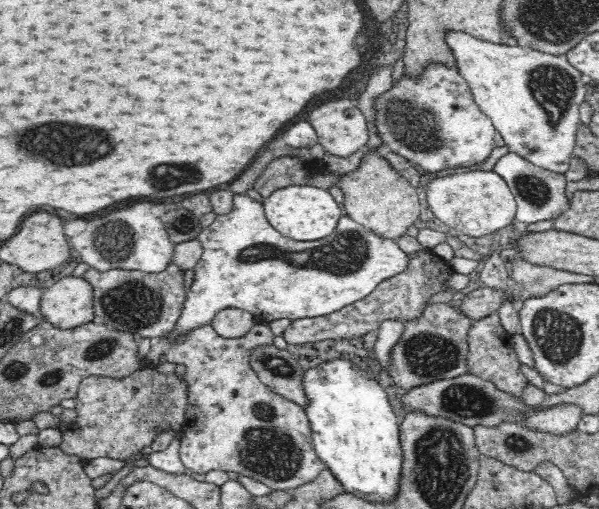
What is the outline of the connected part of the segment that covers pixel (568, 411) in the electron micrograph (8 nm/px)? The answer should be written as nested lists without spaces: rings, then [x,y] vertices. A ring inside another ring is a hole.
[[[555,406],[553,410],[545,412],[531,412],[524,425],[553,434],[565,434],[575,430],[581,418],[580,409],[575,406]]]

